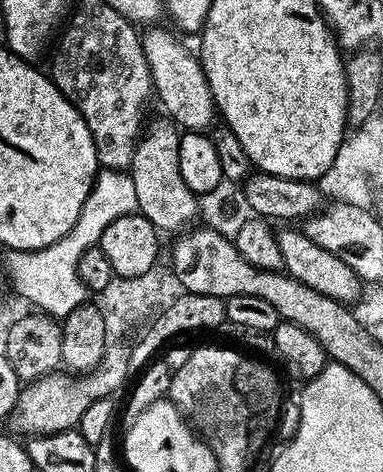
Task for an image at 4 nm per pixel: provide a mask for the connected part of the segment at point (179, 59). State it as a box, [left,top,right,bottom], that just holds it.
[140,31,216,131]

